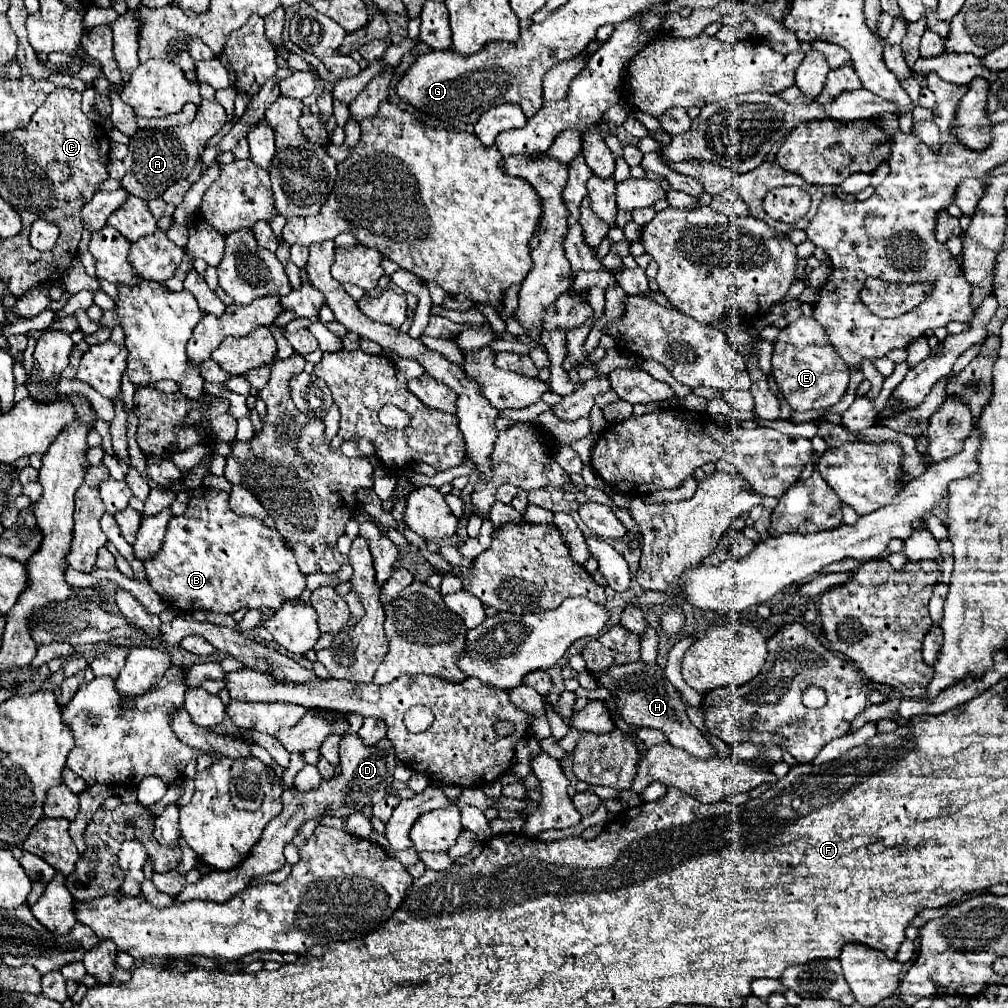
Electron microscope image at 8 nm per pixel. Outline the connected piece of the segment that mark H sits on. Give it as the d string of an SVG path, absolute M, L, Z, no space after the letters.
M641 660L635 664L625 666L611 666L605 674L595 674L597 686L603 686L613 692L615 698L619 698L619 712L625 722L641 728L659 728L665 732L669 742L677 748L689 750L691 756L707 760L717 758L715 748L707 742L707 738L691 724L691 720L685 714L685 704L681 702L679 692L673 688L673 684L665 678L663 668L647 666Z

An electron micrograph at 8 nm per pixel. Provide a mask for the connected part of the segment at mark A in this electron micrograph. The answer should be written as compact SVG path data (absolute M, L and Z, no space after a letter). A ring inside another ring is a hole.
M201 100L195 120L187 126L165 130L137 130L129 140L129 154L123 160L127 170L121 180L123 188L147 202L159 198L173 182L191 174L199 158L199 148L207 144L207 140L225 124L225 120L225 108L217 100Z

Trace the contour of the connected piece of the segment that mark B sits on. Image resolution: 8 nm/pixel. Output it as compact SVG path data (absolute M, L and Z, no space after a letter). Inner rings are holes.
M195 488L191 492L187 512L169 520L163 546L157 556L145 560L145 572L151 588L169 602L173 610L183 612L211 610L233 614L239 608L277 610L281 600L299 598L305 590L305 578L295 562L295 552L289 548L285 538L277 528L267 528L255 516L237 516L229 508L229 492L225 490L205 492L203 488Z

